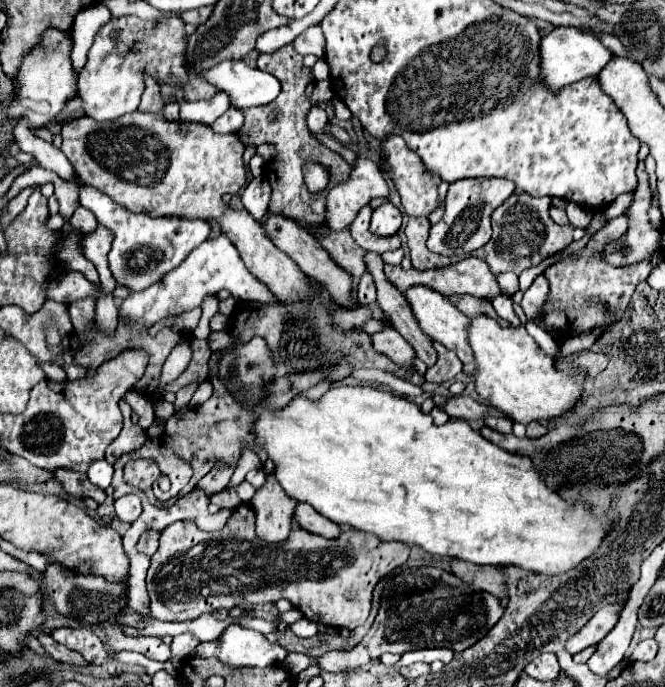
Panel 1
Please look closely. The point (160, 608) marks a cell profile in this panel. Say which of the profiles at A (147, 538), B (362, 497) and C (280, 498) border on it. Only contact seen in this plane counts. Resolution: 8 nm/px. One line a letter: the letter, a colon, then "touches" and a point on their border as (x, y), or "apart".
A: touches (158, 543)
B: touches (376, 535)
C: touches (255, 529)

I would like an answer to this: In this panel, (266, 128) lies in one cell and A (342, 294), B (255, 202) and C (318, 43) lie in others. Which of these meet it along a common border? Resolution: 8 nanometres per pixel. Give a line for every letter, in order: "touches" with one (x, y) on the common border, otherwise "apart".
A: touches (283, 213)
B: touches (271, 191)
C: touches (296, 50)

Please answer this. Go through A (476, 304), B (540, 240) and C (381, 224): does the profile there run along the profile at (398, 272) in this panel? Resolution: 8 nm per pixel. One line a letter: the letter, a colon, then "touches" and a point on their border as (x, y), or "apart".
A: touches (472, 294)
B: touches (486, 264)
C: apart

